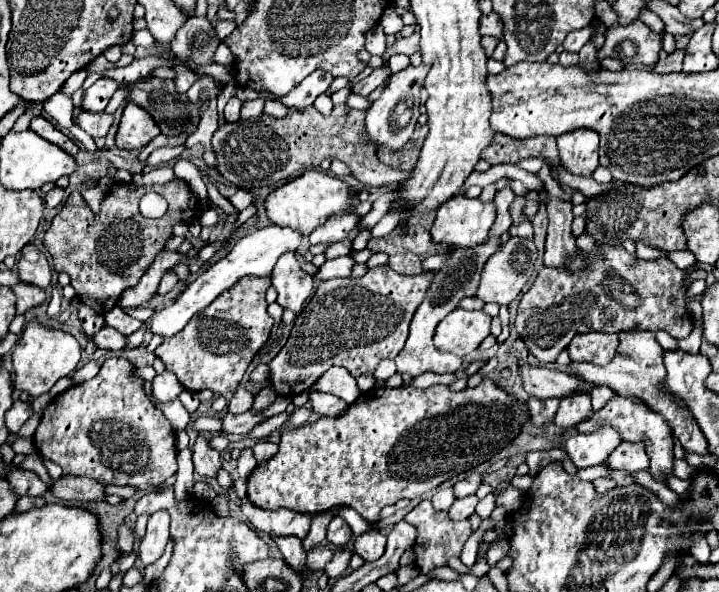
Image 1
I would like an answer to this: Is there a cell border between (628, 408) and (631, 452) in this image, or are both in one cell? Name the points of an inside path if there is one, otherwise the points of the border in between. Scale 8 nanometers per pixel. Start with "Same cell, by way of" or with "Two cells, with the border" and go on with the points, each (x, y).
Two cells, with the border (622, 441), (643, 442), (646, 445), (646, 452), (648, 453), (650, 459), (650, 468)

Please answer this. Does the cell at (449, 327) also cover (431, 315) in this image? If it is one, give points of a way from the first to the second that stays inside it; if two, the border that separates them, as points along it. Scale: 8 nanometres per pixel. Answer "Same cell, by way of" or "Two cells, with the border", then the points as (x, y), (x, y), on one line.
Two cells, with the border (458, 307), (439, 323), (433, 341), (435, 347), (439, 351), (444, 352), (444, 354), (455, 354), (463, 358)

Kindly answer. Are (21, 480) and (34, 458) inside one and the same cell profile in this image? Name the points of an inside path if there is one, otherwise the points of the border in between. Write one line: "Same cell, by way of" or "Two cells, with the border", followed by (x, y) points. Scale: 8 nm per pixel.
Two cells, with the border (19, 467), (24, 469), (24, 471), (34, 471), (34, 473), (37, 473), (38, 477), (48, 485), (49, 490)

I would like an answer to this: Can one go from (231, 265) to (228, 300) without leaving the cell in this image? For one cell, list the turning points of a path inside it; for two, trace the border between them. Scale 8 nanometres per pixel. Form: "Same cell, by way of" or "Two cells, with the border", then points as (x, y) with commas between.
Two cells, with the border (164, 338), (171, 338), (179, 334), (199, 311), (208, 307), (223, 291), (233, 287), (239, 279), (246, 276), (271, 276)

